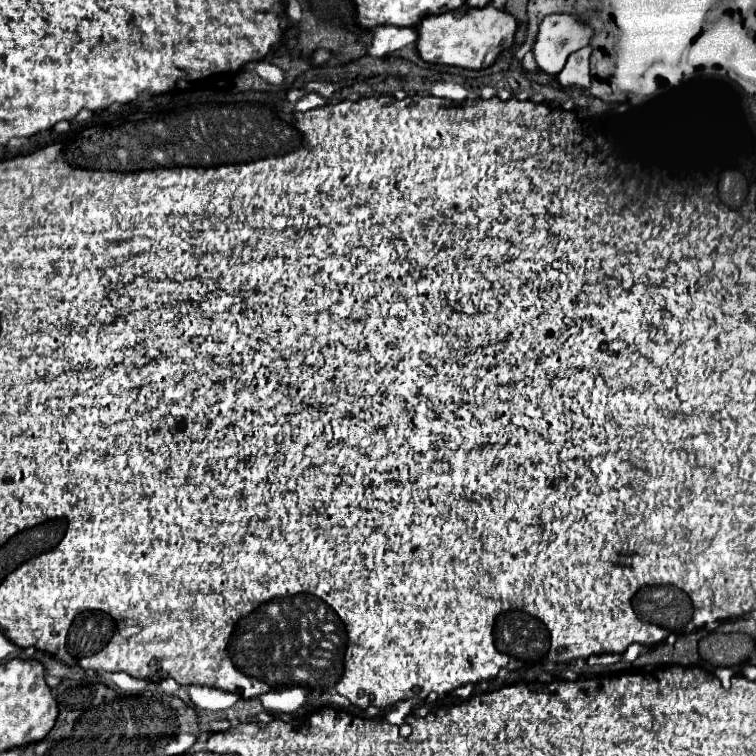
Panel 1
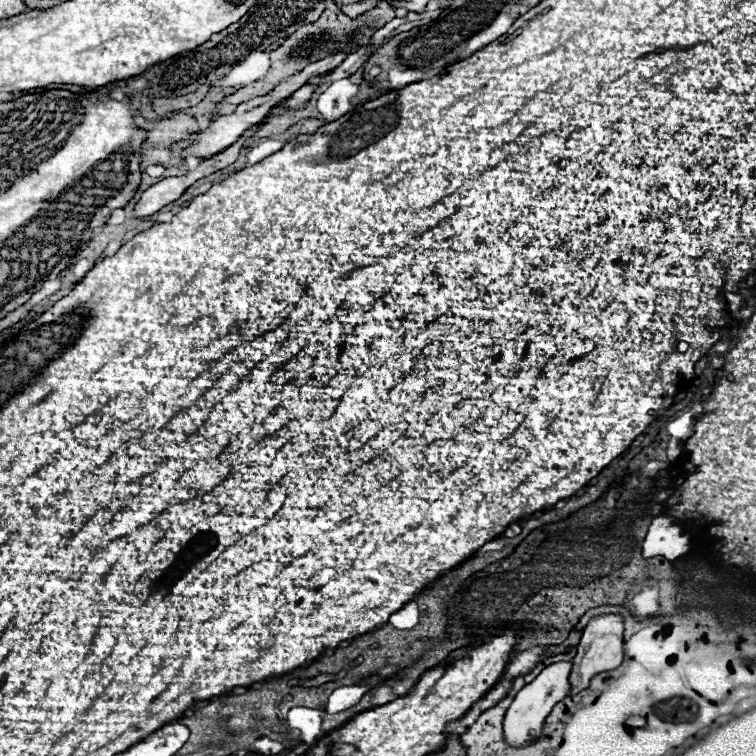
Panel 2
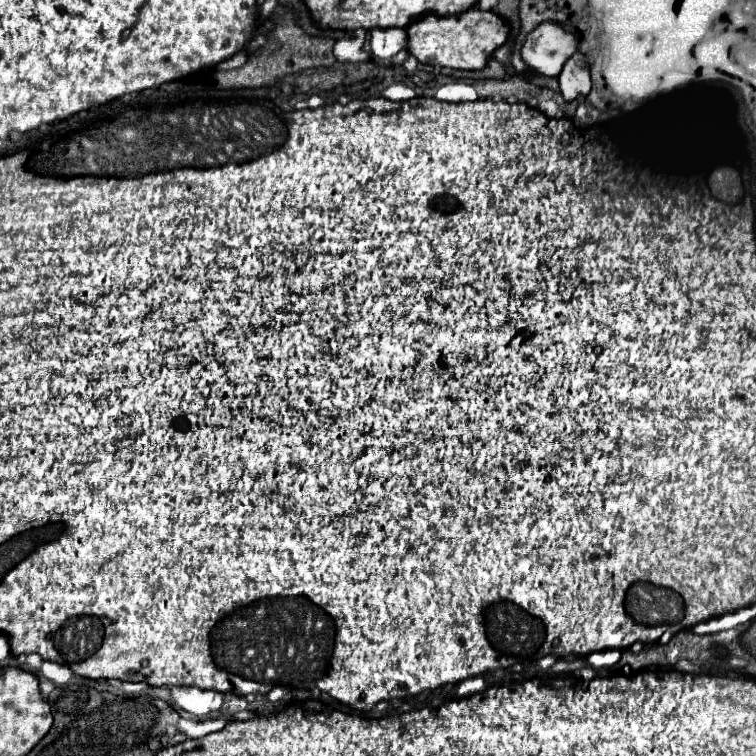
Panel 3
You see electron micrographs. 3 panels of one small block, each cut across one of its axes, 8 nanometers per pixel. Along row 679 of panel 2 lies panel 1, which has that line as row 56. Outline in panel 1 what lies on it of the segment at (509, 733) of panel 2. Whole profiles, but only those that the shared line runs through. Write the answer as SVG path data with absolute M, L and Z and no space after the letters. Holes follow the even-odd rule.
M550 14L540 24L540 34L534 42L534 58L540 70L556 76L570 54L590 44L594 28L574 14Z

